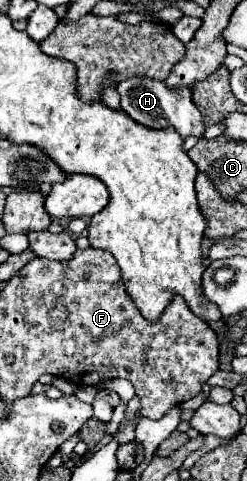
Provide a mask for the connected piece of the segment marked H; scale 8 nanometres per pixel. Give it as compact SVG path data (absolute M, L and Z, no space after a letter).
M133 77L133 79L125 79L117 85L117 91L121 95L121 109L135 119L141 125L147 127L173 127L181 137L201 137L205 127L203 127L203 117L199 113L199 109L195 107L193 99L191 99L191 89L189 87L165 87L163 81L157 79L149 79L149 77Z

